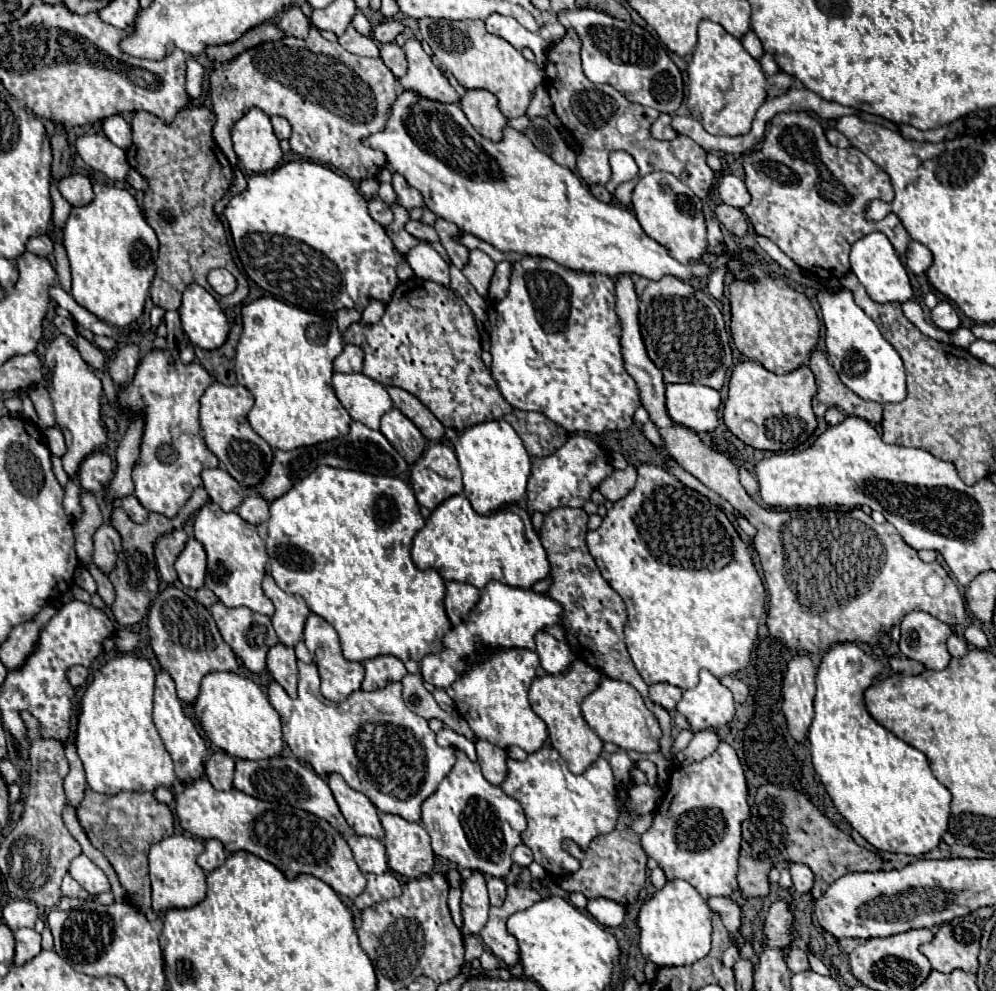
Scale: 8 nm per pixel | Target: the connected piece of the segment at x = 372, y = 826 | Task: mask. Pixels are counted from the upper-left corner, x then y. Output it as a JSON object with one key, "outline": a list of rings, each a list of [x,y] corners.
{"outline":[[[330,774],[328,784],[330,784],[330,790],[334,792],[340,812],[344,814],[346,822],[356,830],[356,834],[382,840],[384,828],[378,818],[378,808],[368,800],[368,796],[350,788],[340,774]]]}

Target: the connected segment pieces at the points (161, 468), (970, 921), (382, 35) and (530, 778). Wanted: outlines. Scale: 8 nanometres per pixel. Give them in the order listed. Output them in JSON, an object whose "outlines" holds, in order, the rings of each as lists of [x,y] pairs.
{"outlines":[[[[164,348],[146,354],[138,364],[136,376],[120,390],[120,406],[126,410],[128,420],[136,420],[144,412],[142,446],[132,468],[132,480],[136,498],[150,512],[160,512],[168,518],[176,516],[194,488],[202,486],[200,472],[218,466],[218,458],[208,450],[200,434],[198,420],[200,396],[212,382],[214,378],[198,360],[184,364],[176,348]]],[[[974,916],[958,918],[958,940],[952,924],[942,924],[932,942],[920,946],[920,952],[930,960],[932,968],[942,974],[950,974],[956,968],[974,974],[980,952],[980,930],[974,924]]],[[[386,20],[386,22],[382,22],[380,26],[376,26],[374,28],[374,38],[378,40],[378,42],[382,42],[382,44],[386,44],[386,42],[394,42],[394,38],[398,36],[398,34],[402,34],[404,32],[404,24],[402,22],[398,22],[398,20]]],[[[542,746],[538,752],[528,754],[524,762],[508,760],[508,778],[502,784],[502,790],[514,800],[518,800],[520,806],[524,808],[528,828],[522,834],[522,842],[532,850],[534,860],[552,876],[566,876],[580,868],[580,862],[574,856],[570,856],[566,850],[562,850],[564,838],[572,838],[574,842],[578,842],[580,848],[588,848],[592,838],[612,830],[618,820],[618,808],[614,804],[614,776],[604,756],[600,756],[584,774],[576,776],[570,772],[568,764],[562,760],[562,756],[552,746]]]]}

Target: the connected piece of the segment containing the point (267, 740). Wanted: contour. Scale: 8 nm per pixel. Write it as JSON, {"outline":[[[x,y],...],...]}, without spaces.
{"outline":[[[212,672],[202,680],[200,696],[194,704],[196,718],[200,720],[206,736],[220,750],[232,758],[266,760],[276,758],[284,750],[282,718],[268,702],[266,694],[248,678],[228,672]]]}

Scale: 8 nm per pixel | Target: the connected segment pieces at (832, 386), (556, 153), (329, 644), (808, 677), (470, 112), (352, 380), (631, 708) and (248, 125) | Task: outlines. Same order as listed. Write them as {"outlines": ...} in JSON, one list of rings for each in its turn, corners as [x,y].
{"outlines":[[[[812,350],[810,368],[816,374],[816,384],[818,384],[818,394],[812,404],[818,418],[824,418],[826,410],[834,406],[834,408],[842,408],[848,416],[858,416],[872,424],[880,424],[882,404],[868,402],[868,400],[862,400],[856,394],[852,394],[852,390],[848,390],[840,382],[838,374],[832,370],[824,352]]],[[[534,118],[532,124],[526,130],[526,136],[532,140],[532,144],[546,152],[552,160],[556,160],[560,166],[576,170],[576,154],[574,150],[564,142],[558,128],[552,126],[546,118]]],[[[310,614],[308,620],[306,620],[306,626],[304,626],[304,642],[310,650],[310,654],[314,656],[314,664],[318,666],[318,672],[320,672],[320,680],[322,680],[322,694],[328,698],[328,700],[334,700],[334,702],[342,702],[346,700],[354,690],[360,690],[360,684],[364,680],[364,666],[360,662],[350,662],[342,656],[342,650],[340,650],[340,642],[338,642],[338,634],[336,630],[324,620],[320,618],[318,614]]],[[[794,656],[788,664],[788,674],[782,684],[782,712],[788,730],[798,744],[806,742],[808,728],[814,718],[816,670],[808,656]]],[[[466,90],[460,98],[460,108],[464,110],[470,124],[488,140],[500,140],[502,128],[506,126],[506,118],[498,110],[496,96],[488,90]]],[[[336,372],[332,378],[332,388],[352,420],[362,422],[372,430],[380,428],[380,418],[392,408],[386,388],[364,374]]],[[[602,676],[598,688],[582,700],[582,714],[588,726],[602,740],[614,742],[624,750],[636,750],[642,754],[650,754],[650,752],[656,752],[660,746],[658,742],[660,742],[662,732],[660,732],[660,724],[656,716],[644,706],[644,700],[640,698],[638,690],[624,680]]],[[[250,108],[240,120],[234,122],[232,142],[236,156],[250,172],[274,170],[282,158],[270,118],[260,108]]]]}

